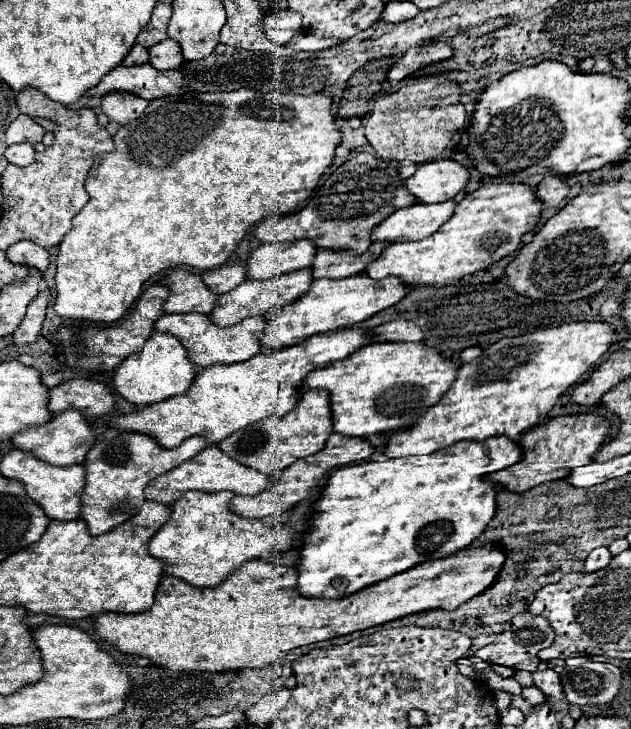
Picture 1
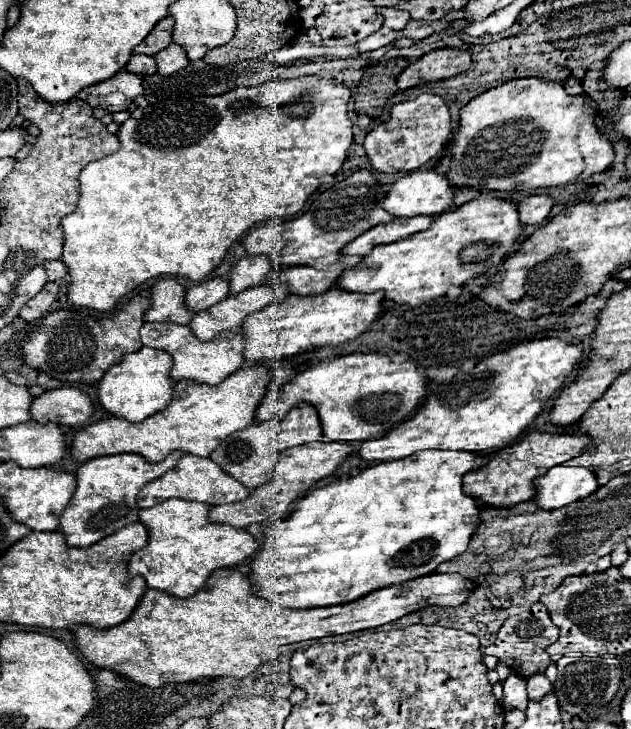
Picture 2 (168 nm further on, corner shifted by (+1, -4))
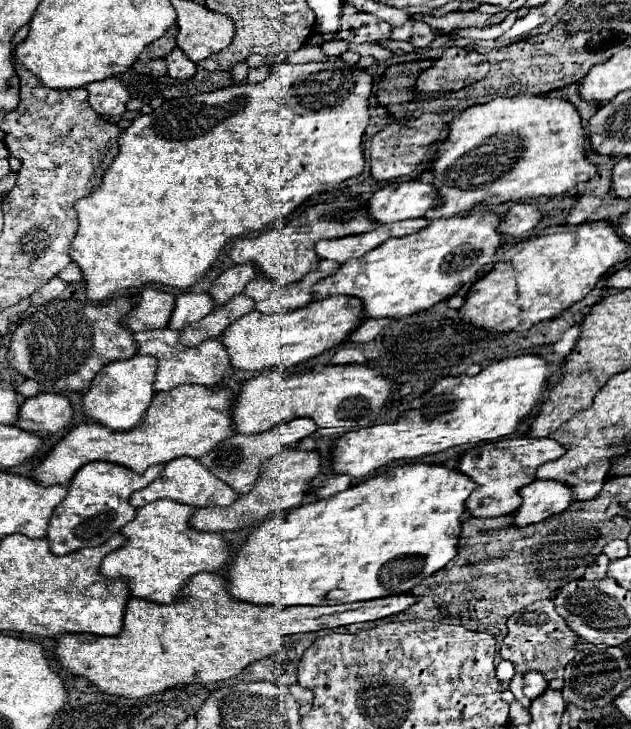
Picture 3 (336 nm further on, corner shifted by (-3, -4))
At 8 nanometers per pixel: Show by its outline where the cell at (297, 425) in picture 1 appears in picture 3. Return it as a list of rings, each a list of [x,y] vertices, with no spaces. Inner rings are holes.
[[[295,418],[291,422],[285,422],[281,426],[275,426],[267,432],[261,432],[261,434],[249,434],[249,436],[241,436],[241,434],[235,434],[227,440],[223,440],[221,444],[217,444],[209,454],[205,454],[203,458],[199,458],[199,462],[211,472],[215,474],[219,480],[223,480],[227,486],[231,486],[237,494],[247,494],[251,492],[255,480],[259,478],[259,468],[261,464],[279,454],[283,448],[291,448],[295,446],[299,440],[303,440],[305,436],[313,434],[317,430],[317,424],[311,420],[311,418]]]

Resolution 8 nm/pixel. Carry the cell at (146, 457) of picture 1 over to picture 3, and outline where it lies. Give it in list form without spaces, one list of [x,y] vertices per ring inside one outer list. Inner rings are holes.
[[[91,462],[79,468],[67,486],[67,496],[49,518],[49,550],[57,556],[63,556],[85,546],[101,546],[111,534],[119,532],[127,522],[135,518],[135,508],[129,504],[129,496],[159,478],[161,470],[163,466],[159,464],[147,468],[145,474],[131,474],[129,468],[111,462]]]

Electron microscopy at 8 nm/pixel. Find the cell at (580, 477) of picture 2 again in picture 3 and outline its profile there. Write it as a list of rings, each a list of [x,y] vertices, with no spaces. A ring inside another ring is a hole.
[[[533,480],[519,490],[519,496],[523,502],[513,514],[513,524],[519,528],[543,522],[573,504],[571,488],[549,480]]]

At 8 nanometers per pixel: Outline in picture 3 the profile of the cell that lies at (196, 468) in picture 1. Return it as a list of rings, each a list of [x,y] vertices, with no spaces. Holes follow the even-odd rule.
[[[177,458],[177,460],[165,464],[161,476],[155,482],[151,482],[143,490],[133,492],[129,502],[135,508],[141,508],[141,506],[145,506],[153,500],[159,500],[159,498],[171,498],[181,504],[203,508],[203,506],[229,506],[237,500],[237,494],[233,492],[233,488],[229,488],[217,476],[213,476],[207,468],[203,468],[203,464],[199,464],[195,458]]]

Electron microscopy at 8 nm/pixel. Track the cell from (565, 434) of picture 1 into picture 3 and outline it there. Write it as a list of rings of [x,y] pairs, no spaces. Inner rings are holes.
[[[505,438],[491,444],[479,444],[469,448],[461,460],[457,470],[469,476],[477,488],[467,498],[465,508],[475,518],[497,518],[507,516],[519,508],[519,488],[535,480],[535,472],[541,464],[557,460],[565,454],[565,448],[551,438]]]

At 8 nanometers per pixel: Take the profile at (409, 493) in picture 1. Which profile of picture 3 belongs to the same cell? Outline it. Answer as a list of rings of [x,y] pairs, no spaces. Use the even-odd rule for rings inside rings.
[[[403,464],[379,472],[327,500],[299,506],[283,518],[269,518],[239,546],[227,572],[229,594],[241,602],[275,606],[327,606],[405,594],[423,578],[445,568],[457,554],[461,516],[471,492],[469,478],[457,470],[439,464]]]

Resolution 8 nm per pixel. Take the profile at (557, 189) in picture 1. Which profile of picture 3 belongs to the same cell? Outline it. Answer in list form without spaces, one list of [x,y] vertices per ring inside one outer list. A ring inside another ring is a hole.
[[[513,204],[509,212],[503,216],[497,232],[517,238],[533,230],[541,220],[541,212],[535,210],[531,204]]]

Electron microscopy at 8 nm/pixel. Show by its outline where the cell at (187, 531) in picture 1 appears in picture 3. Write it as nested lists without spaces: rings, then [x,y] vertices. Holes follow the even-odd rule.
[[[155,500],[137,510],[135,518],[121,528],[125,536],[123,548],[107,554],[101,564],[101,576],[109,580],[123,578],[129,586],[131,596],[143,598],[157,604],[171,604],[189,576],[197,572],[215,572],[223,568],[231,554],[229,544],[221,538],[221,534],[207,534],[193,530],[189,526],[189,518],[195,512],[195,506],[185,506],[175,500]]]

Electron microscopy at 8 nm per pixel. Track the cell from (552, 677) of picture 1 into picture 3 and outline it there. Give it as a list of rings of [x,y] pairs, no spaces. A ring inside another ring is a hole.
[[[539,672],[523,674],[523,692],[525,692],[527,698],[539,696],[545,688],[547,688],[547,682],[545,682],[543,674],[539,674]]]

